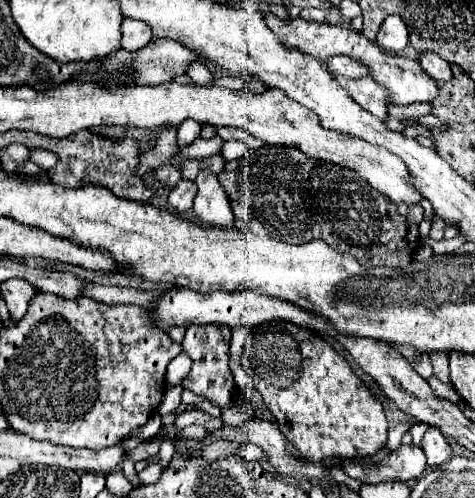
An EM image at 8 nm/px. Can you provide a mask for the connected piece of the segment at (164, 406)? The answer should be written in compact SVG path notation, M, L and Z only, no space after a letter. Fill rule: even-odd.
M176 386L176 388L168 388L166 390L166 396L162 400L162 404L158 406L158 412L160 414L170 414L174 412L178 406L180 406L180 396L182 396L182 386Z

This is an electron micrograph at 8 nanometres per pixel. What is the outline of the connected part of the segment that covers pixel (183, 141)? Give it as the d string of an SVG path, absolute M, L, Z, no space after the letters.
M184 120L178 126L178 146L184 148L184 146L192 144L200 136L200 128L202 128L202 124L198 124L196 120Z

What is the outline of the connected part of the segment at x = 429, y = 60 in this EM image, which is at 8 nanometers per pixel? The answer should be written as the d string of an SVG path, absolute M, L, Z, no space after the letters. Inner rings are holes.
M418 52L420 68L434 80L450 80L450 64L434 52Z

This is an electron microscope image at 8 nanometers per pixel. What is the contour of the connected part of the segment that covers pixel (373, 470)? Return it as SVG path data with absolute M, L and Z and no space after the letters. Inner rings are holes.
M402 444L386 460L378 464L362 464L362 482L382 480L418 480L426 470L426 454L420 446Z

